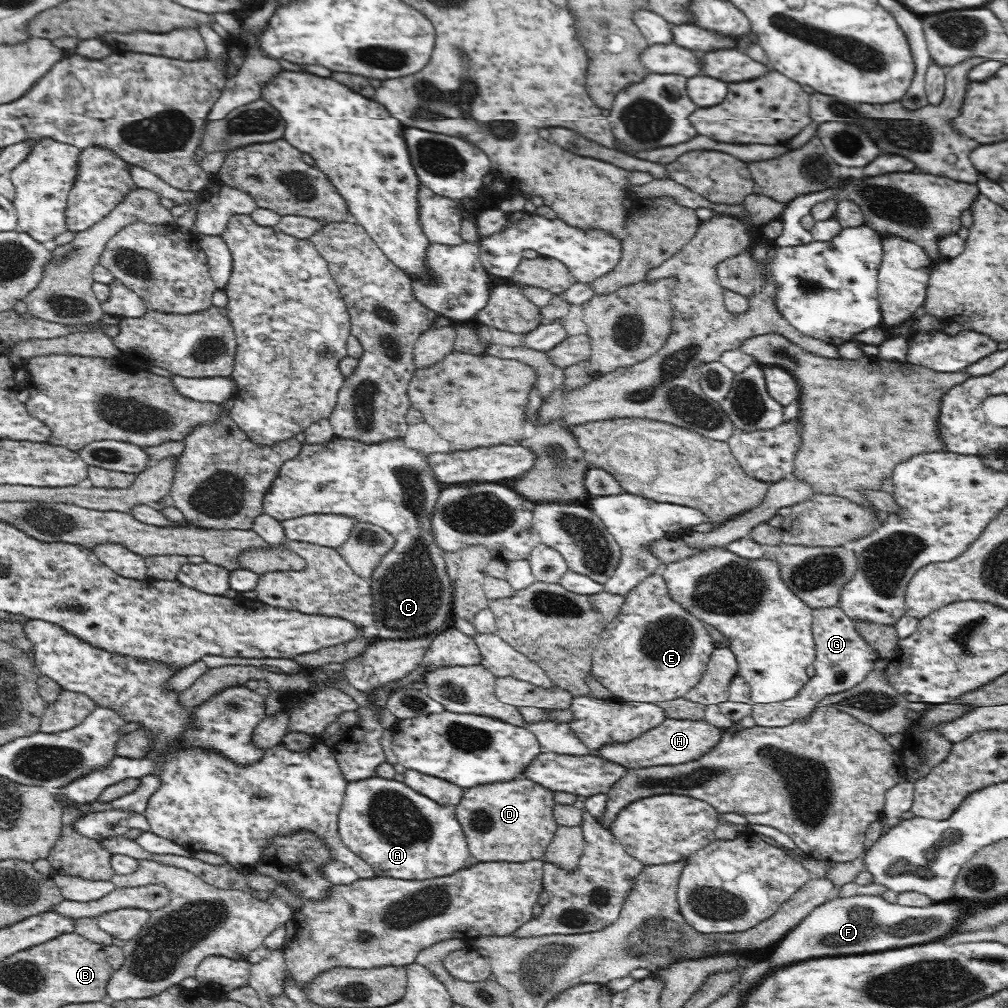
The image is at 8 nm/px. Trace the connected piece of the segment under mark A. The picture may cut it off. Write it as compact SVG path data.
M378 775L348 783L337 836L345 848L372 866L376 877L415 881L445 877L465 869L471 855L452 805L434 802L404 782Z

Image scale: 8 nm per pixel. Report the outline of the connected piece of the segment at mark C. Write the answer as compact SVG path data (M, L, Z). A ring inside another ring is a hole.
M334 438L323 443L304 443L303 449L299 452L298 457L294 457L292 460L286 461L284 466L280 468L280 472L277 474L277 478L274 480L272 487L268 489L268 492L264 494L264 512L273 516L274 518L284 521L309 514L341 514L341 516L350 516L353 520L358 522L369 522L384 528L394 538L395 545L390 549L382 558L382 561L375 566L375 570L370 575L368 583L371 586L372 595L372 608L373 608L373 624L376 626L376 639L408 639L408 638L420 638L430 634L438 634L446 629L450 629L453 626L454 612L453 612L453 583L448 576L448 570L446 569L446 560L442 554L445 550L437 548L435 542L433 542L433 534L431 532L431 524L429 524L429 518L432 515L433 507L436 506L437 498L441 493L438 479L431 473L430 463L424 460L424 454L422 452L416 452L416 450L410 450L404 446L404 442L400 440L386 439L380 443L364 443L363 441L348 438Z

